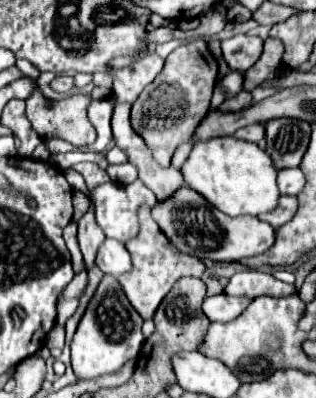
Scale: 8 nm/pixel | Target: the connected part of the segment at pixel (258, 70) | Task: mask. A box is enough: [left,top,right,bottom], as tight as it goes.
[244,38,284,90]

